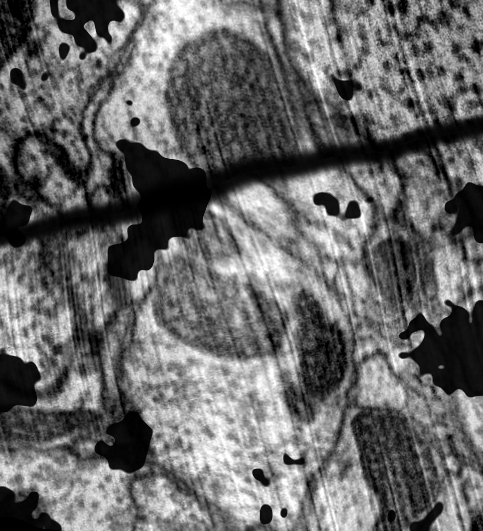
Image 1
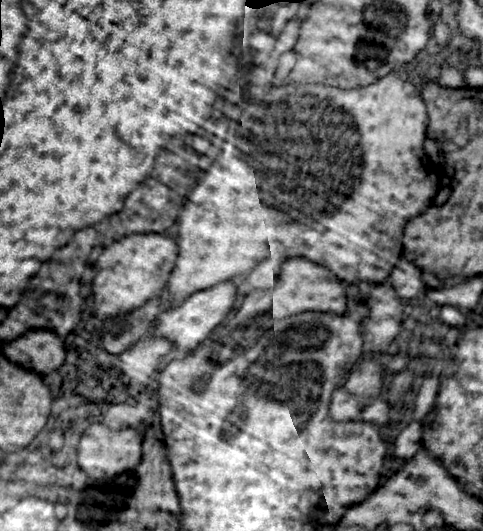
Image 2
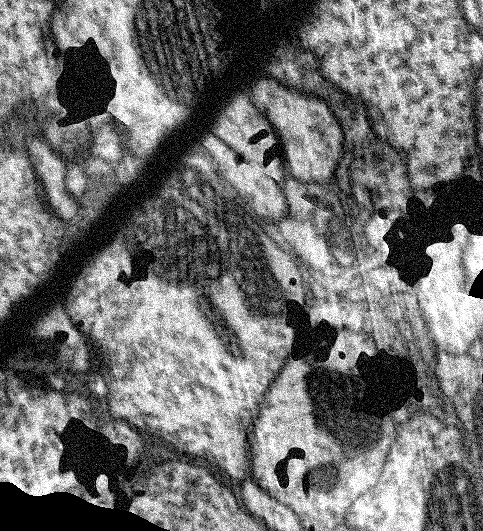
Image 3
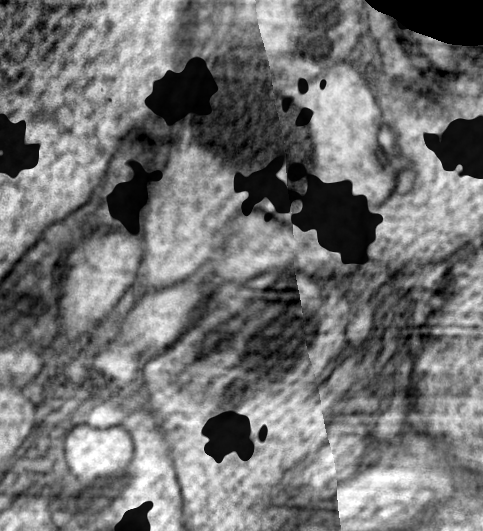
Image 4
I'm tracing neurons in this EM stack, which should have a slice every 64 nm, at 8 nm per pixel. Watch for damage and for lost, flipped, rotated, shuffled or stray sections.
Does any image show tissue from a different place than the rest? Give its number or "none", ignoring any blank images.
none

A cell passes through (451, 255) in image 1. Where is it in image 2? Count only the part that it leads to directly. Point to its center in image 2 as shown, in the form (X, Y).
(40, 352)

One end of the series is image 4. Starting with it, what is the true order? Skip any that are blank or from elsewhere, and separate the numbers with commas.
4, 2, 3, 1

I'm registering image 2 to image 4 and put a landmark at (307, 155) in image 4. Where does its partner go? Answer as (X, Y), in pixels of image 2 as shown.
(355, 161)

